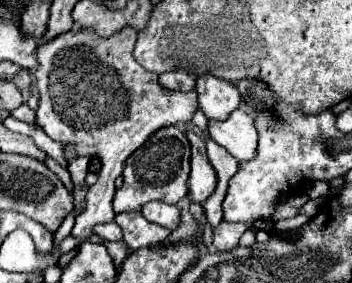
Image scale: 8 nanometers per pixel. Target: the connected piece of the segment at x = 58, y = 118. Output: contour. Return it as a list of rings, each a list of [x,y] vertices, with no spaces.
[[[124,27],[112,39],[100,39],[92,31],[70,31],[44,43],[38,55],[36,83],[40,107],[36,125],[62,143],[72,145],[80,157],[98,157],[102,169],[98,181],[86,193],[86,209],[76,217],[72,235],[86,239],[96,223],[114,221],[112,197],[114,181],[124,169],[124,161],[160,127],[188,123],[196,109],[196,91],[166,91],[158,85],[158,75],[146,71],[132,57],[136,31]]]

